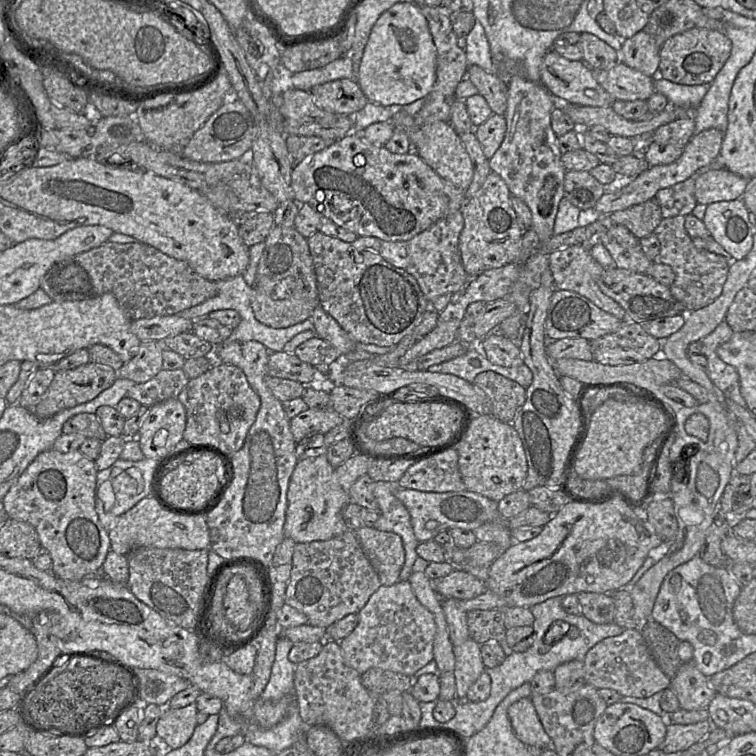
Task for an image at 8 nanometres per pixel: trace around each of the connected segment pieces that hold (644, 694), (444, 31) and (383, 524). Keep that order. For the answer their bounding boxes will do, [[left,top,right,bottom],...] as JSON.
[[584,629,671,698],[414,3,468,125],[374,481,417,580]]

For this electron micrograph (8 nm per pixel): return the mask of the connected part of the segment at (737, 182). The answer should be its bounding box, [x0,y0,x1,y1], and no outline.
[695,168,750,206]

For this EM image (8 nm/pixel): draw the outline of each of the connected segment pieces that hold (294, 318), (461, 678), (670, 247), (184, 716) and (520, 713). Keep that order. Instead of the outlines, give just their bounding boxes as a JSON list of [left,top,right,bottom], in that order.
[[251,225,319,329],[453,638,485,699],[653,216,730,311],[156,703,197,749],[508,698,553,751]]

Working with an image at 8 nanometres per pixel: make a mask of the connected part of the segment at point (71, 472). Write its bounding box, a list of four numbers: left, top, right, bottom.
[2,448,111,581]

